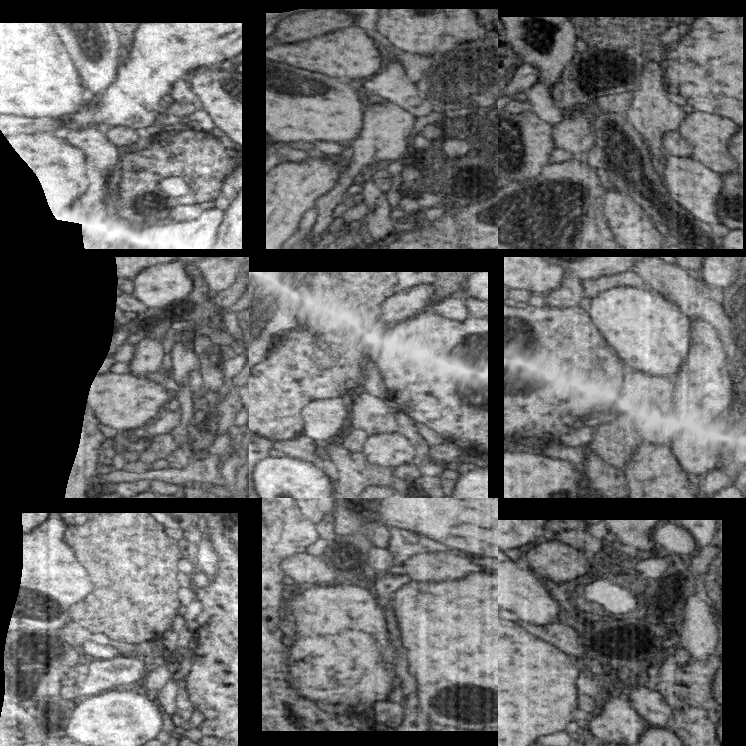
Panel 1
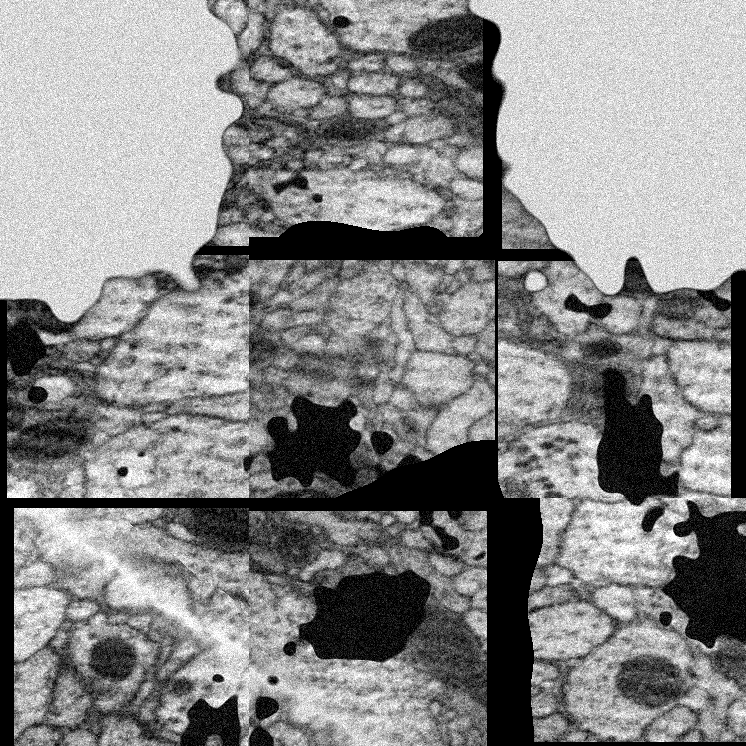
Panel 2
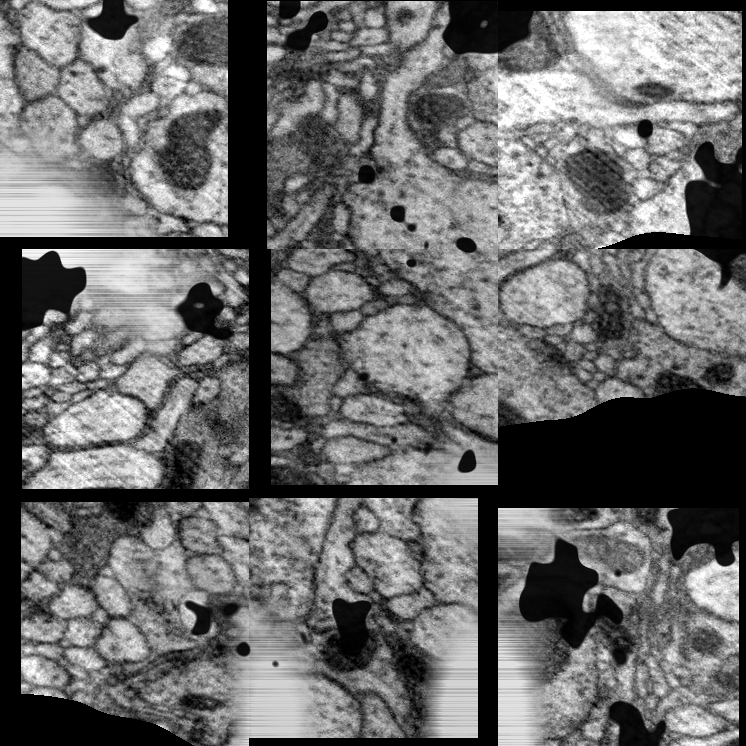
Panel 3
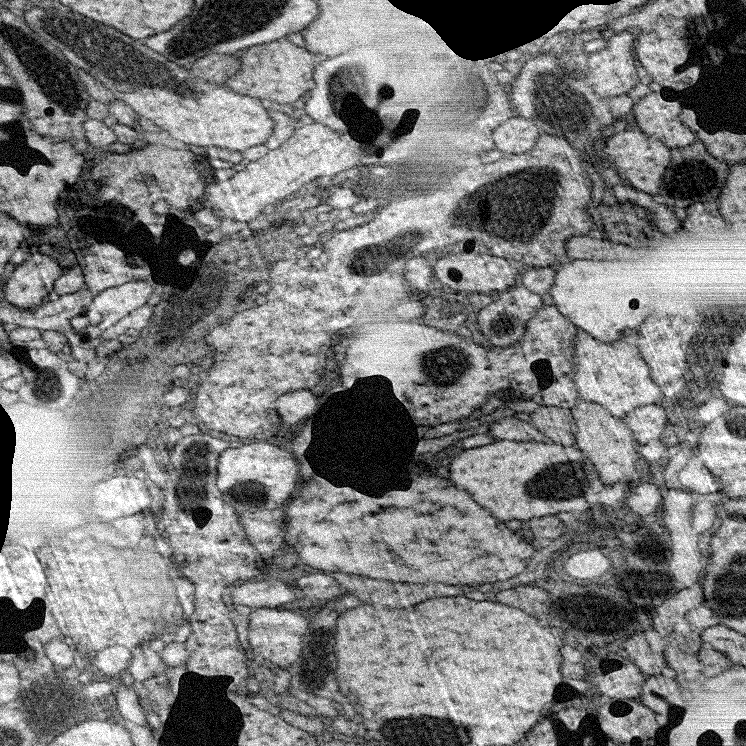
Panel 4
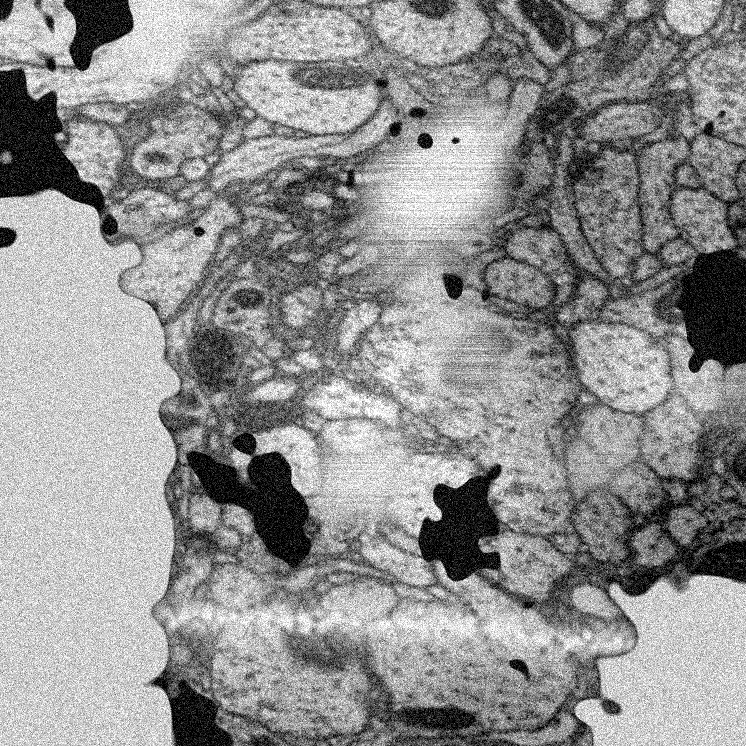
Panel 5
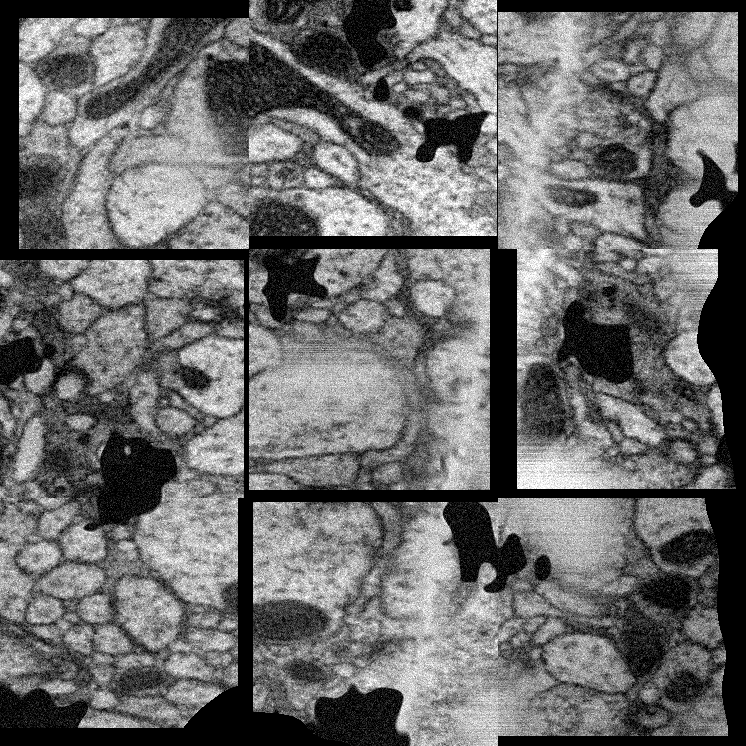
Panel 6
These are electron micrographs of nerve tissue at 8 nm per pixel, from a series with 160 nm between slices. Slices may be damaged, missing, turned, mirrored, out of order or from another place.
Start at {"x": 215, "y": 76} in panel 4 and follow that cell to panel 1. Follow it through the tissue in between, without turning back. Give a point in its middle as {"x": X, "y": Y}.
{"x": 297, "y": 28}

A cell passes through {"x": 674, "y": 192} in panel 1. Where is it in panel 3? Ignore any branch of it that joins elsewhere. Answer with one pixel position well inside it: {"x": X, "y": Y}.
{"x": 389, "y": 561}

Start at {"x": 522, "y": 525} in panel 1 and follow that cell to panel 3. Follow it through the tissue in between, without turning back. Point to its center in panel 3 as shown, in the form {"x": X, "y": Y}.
{"x": 413, "y": 351}

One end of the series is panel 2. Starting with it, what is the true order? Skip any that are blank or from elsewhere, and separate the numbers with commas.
2, 4, 6, 1, 5, 3

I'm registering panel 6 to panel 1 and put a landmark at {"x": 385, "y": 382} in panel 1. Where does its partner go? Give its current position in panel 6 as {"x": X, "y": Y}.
{"x": 376, "y": 262}

